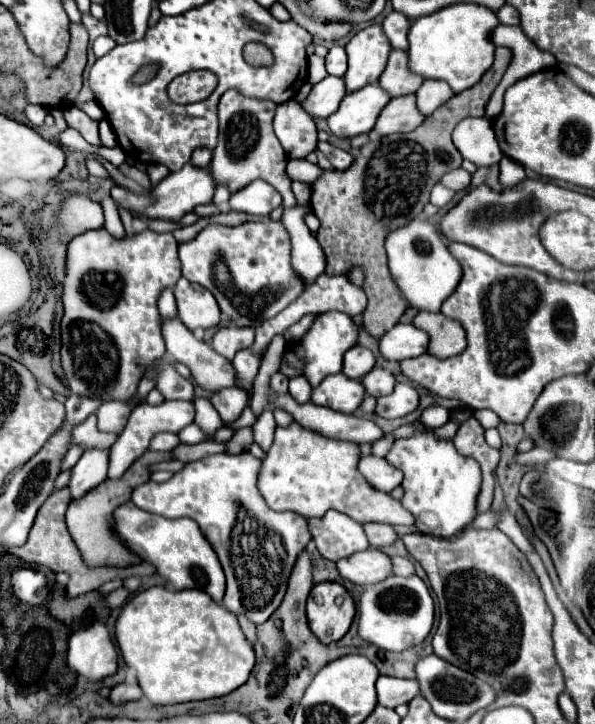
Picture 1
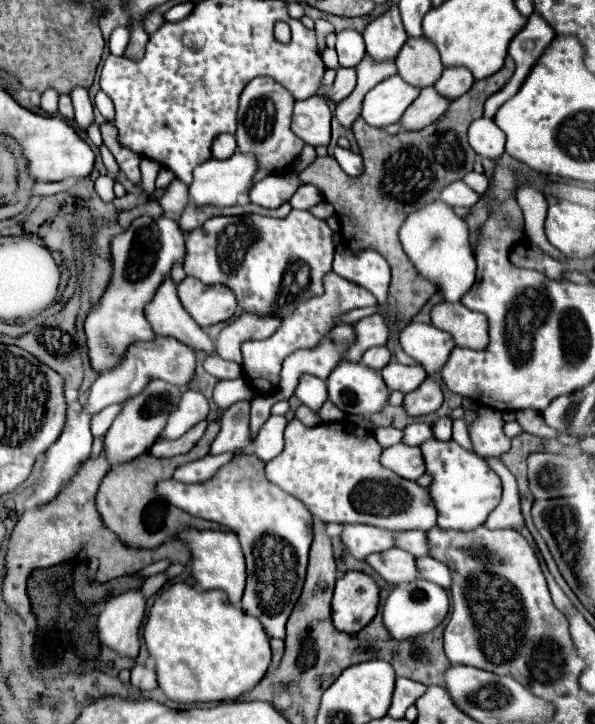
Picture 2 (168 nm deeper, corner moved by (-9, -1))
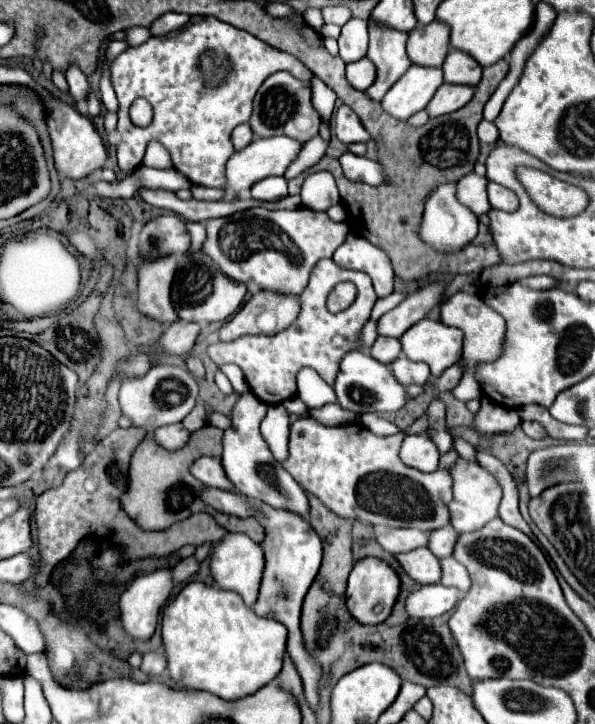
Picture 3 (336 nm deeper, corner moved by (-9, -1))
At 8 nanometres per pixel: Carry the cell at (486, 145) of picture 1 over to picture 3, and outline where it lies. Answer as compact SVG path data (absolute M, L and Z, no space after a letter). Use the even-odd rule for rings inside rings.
M482 120L478 126L478 138L482 144L494 144L498 140L498 128L494 122Z

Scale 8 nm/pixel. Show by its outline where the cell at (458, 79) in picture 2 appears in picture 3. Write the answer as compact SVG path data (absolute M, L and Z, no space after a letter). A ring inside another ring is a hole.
M460 50L448 52L442 70L444 70L444 82L450 82L450 84L476 86L482 76L480 64L476 64L476 60L472 60L472 56L468 56L468 52L460 52Z

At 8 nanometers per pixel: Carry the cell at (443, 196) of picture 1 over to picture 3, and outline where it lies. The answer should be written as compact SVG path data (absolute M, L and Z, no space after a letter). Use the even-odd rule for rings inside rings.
M472 172L466 178L458 180L458 194L456 196L476 216L482 216L482 214L488 214L488 210L490 210L486 186L488 186L488 178L486 176L478 176L478 174Z

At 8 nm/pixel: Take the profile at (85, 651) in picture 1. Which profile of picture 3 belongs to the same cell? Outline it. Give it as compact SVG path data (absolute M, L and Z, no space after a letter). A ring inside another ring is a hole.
M162 568L138 576L120 596L122 624L136 640L148 640L158 628L158 612L174 590L172 570Z

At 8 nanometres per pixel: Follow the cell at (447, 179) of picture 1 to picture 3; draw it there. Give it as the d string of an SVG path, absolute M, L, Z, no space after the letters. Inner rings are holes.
M490 182L488 184L488 198L490 198L490 204L492 208L498 208L498 210L504 210L504 212L514 212L518 208L518 198L512 190L496 184L496 182Z

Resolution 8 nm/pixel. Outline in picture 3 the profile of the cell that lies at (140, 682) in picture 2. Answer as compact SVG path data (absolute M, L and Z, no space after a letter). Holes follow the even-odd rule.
M146 652L144 662L142 662L140 668L150 676L162 676L164 670L166 670L166 656L156 654L156 652Z

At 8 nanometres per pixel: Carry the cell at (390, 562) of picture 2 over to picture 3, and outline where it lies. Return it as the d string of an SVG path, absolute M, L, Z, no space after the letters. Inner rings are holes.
M416 548L406 554L396 556L402 568L420 584L440 582L440 558L430 552L430 548Z

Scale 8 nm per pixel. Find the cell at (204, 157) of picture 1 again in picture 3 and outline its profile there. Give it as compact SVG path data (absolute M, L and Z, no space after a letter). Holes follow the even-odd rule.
M240 124L234 128L232 132L232 144L236 150L246 148L252 142L252 128L248 128L248 124Z

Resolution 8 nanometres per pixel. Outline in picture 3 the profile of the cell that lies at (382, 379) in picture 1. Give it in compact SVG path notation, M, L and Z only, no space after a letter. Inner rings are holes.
M406 356L396 358L390 366L392 366L394 376L404 386L410 386L410 384L426 384L428 378L430 378L430 368L424 362L412 362Z

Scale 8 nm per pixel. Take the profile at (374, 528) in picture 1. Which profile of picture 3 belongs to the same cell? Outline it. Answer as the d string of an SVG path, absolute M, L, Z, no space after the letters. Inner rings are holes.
M452 526L450 528L438 528L438 530L430 532L430 544L428 544L428 548L432 552L436 552L438 558L452 556L454 546L456 546L456 536L460 536L460 532L456 532Z

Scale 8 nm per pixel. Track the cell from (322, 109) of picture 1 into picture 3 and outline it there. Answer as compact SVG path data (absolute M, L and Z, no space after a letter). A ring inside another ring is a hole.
M362 58L346 66L346 78L356 90L366 90L376 80L376 66L372 64L372 60Z

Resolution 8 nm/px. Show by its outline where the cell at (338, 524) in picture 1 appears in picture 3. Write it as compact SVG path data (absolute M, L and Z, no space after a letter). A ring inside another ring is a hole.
M396 528L390 532L378 532L376 540L384 550L400 554L400 552L410 552L420 546L426 546L428 536L430 536L428 532L420 532L414 528Z

